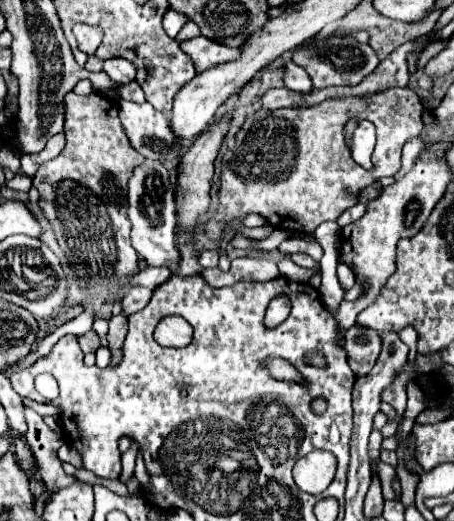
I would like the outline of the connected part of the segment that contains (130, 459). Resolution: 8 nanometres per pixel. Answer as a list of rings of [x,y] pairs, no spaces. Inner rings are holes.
[[[133,443],[131,449],[129,449],[127,453],[121,455],[121,459],[123,459],[123,471],[121,471],[119,479],[121,479],[123,483],[127,483],[127,481],[133,477],[133,471],[135,471],[135,455],[137,455],[137,451],[139,451],[139,447],[137,447],[137,443]]]

